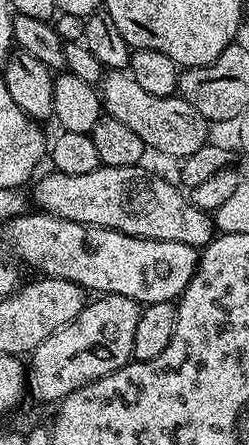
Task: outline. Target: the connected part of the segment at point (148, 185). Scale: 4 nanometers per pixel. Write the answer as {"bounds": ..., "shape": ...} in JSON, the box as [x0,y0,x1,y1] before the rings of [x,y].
{"bounds":[32,165,216,248],"shape":[[[101,165],[92,172],[84,172],[84,176],[49,173],[33,183],[32,202],[39,211],[80,224],[119,230],[137,238],[176,240],[195,248],[206,246],[216,237],[210,219],[213,217],[207,211],[191,202],[177,185],[160,180],[138,165],[124,168]]]}

